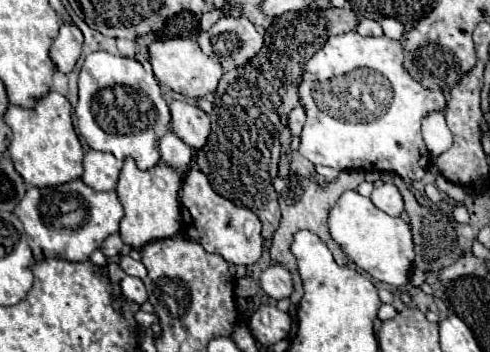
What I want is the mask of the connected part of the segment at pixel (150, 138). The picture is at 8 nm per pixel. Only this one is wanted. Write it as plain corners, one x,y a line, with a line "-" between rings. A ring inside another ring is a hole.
93,52
79,72
77,128
93,150
111,152
117,160
135,160
139,170
159,162
159,140
169,130
169,108
161,98
159,82
135,58

